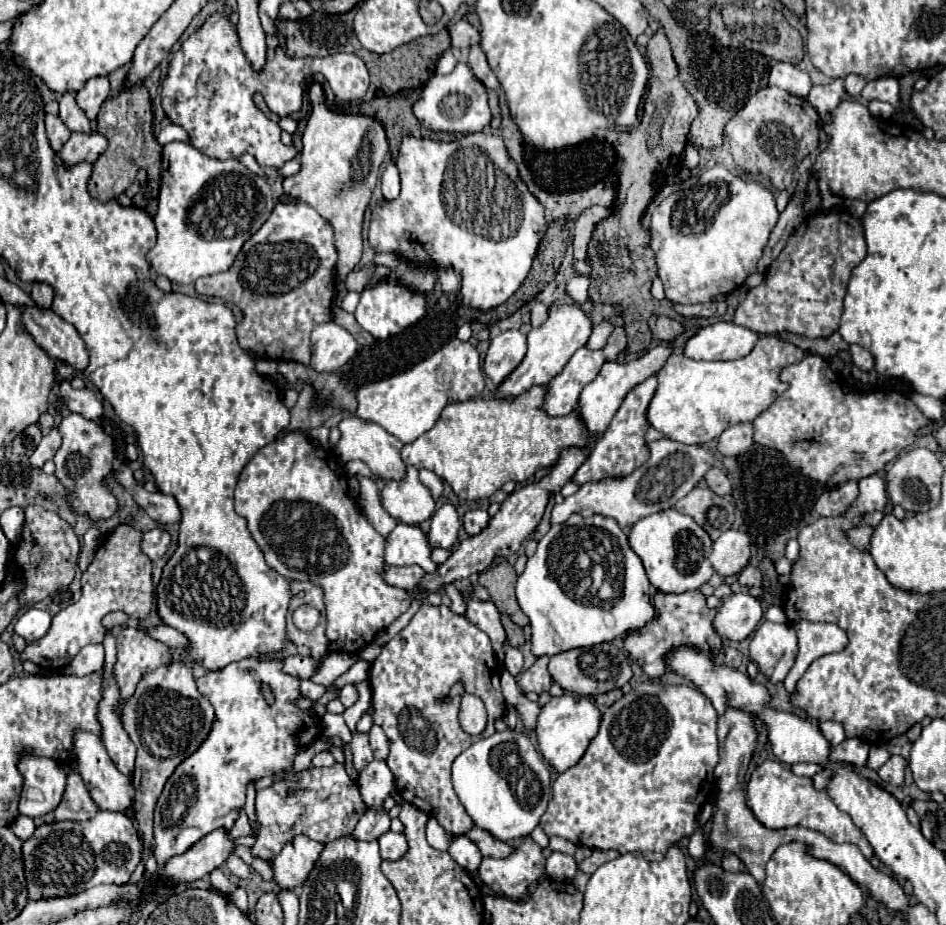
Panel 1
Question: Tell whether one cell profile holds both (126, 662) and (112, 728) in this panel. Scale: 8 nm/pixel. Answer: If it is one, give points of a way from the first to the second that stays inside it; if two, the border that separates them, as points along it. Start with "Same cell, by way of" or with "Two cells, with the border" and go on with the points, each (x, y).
Two cells, with the border (111, 669), (113, 671), (113, 678), (114, 681), (117, 683), (119, 693), (116, 711), (118, 717), (121, 718)

